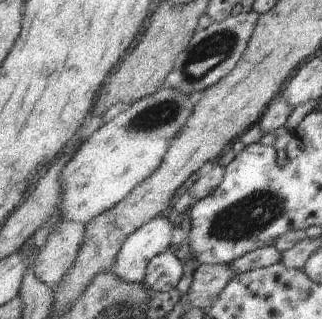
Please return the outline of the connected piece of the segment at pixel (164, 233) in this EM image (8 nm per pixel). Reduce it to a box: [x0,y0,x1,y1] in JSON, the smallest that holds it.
[110,214,177,285]

